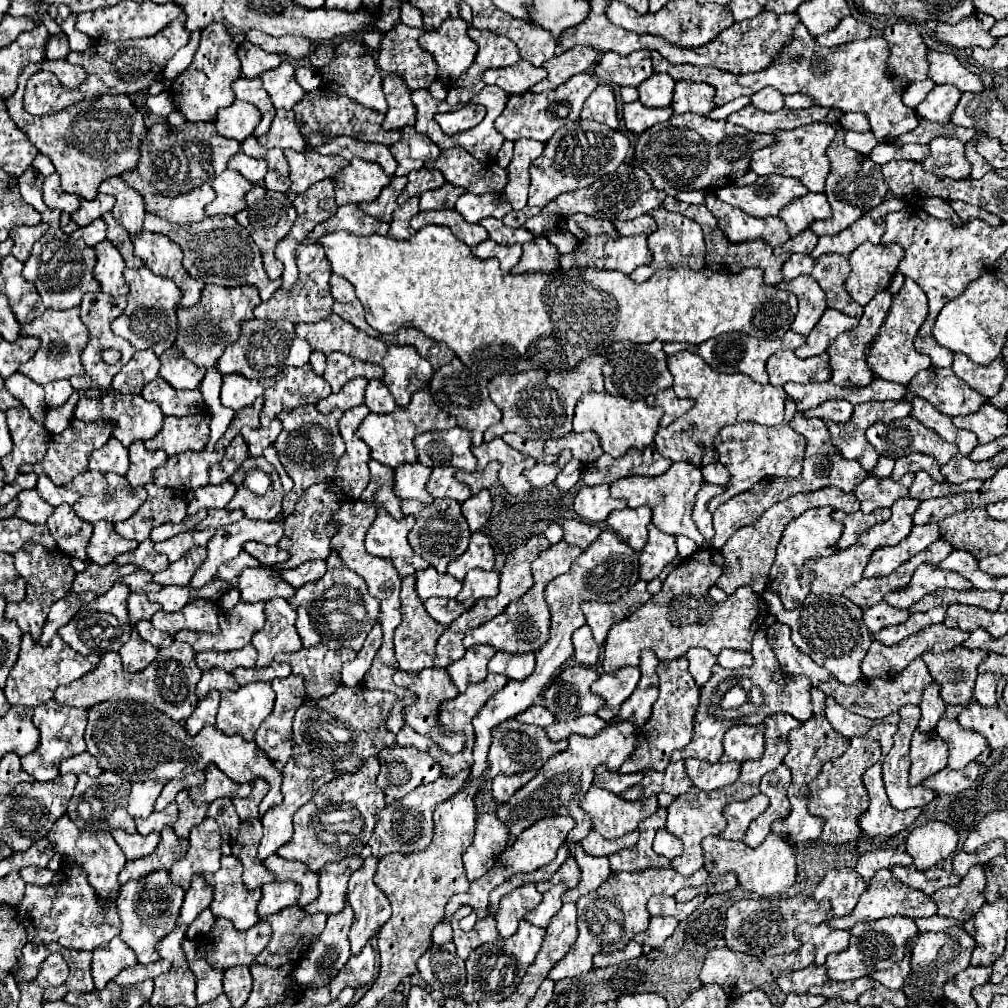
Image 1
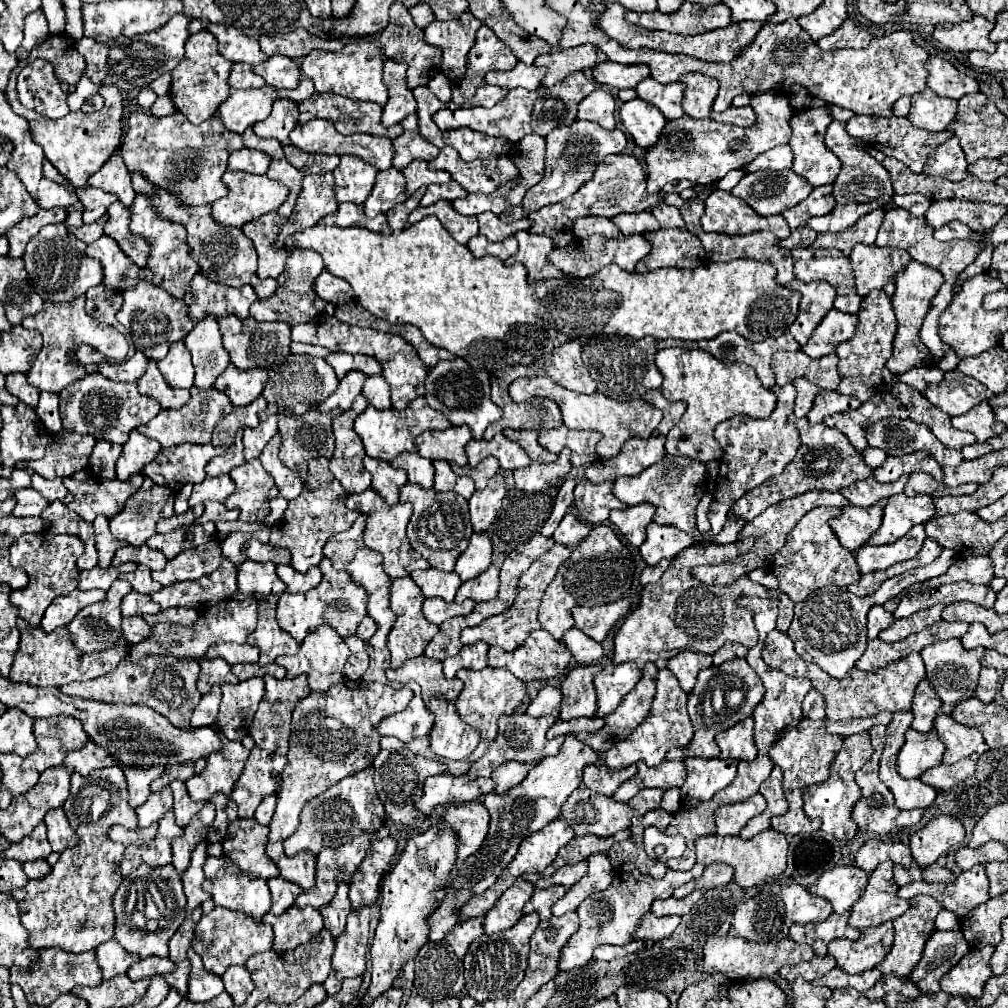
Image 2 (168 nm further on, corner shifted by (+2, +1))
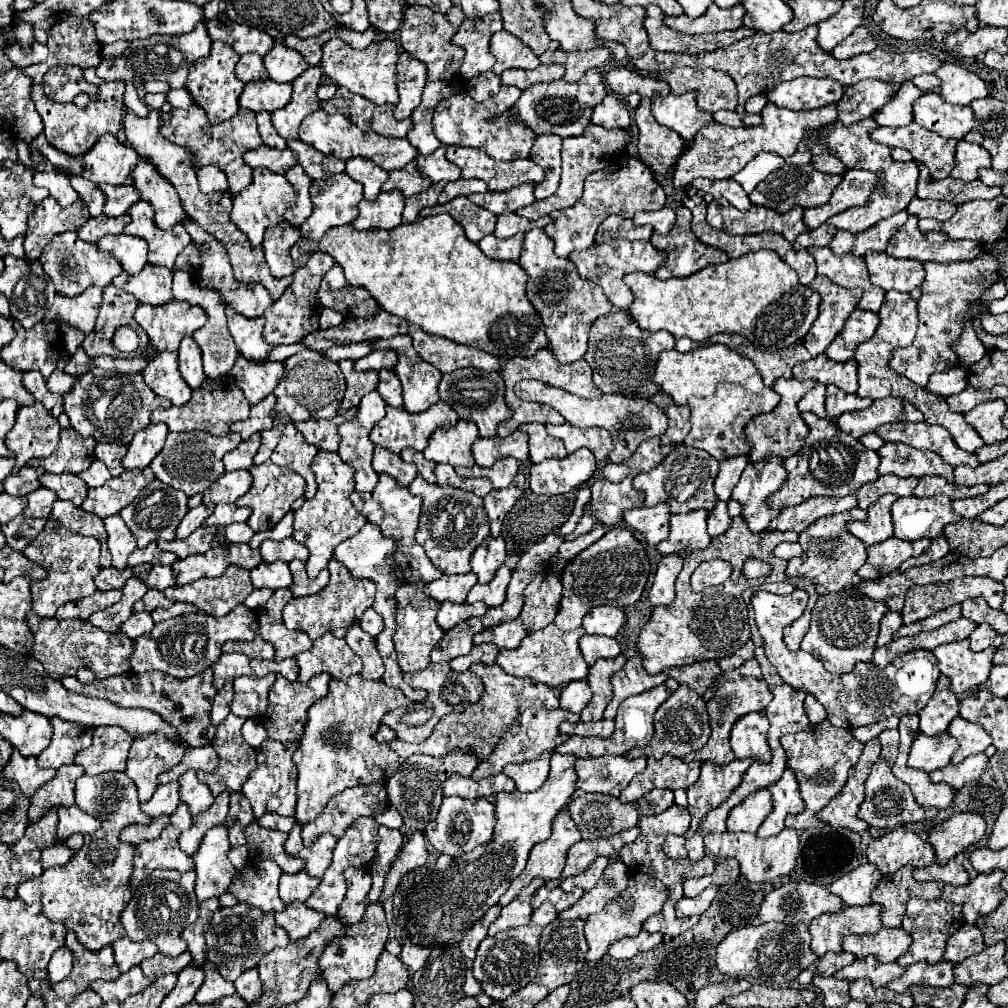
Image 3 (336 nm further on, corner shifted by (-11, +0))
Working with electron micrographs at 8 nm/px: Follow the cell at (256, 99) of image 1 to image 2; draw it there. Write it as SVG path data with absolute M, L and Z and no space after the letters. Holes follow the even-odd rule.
M234 62L232 70L230 70L230 76L228 76L228 84L236 90L240 90L240 88L248 90L248 88L262 88L264 80L260 76L256 76L250 66Z

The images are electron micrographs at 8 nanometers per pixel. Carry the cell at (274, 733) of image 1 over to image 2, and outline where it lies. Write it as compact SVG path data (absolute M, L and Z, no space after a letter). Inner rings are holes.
M266 676L264 682L266 682L266 694L264 694L264 698L260 702L258 712L254 714L254 720L250 722L250 730L248 732L254 738L258 748L270 750L274 754L286 754L288 752L288 736L290 736L290 716L292 716L292 710L294 710L296 702L300 698L310 694L310 686L308 686L306 676L296 676L294 680L288 680L288 678L276 680L274 676Z

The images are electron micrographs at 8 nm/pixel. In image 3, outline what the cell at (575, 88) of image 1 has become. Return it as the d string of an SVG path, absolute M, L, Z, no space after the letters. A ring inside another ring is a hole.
M591 69L577 83L565 83L561 79L561 81L531 85L521 93L521 99L515 103L515 107L509 109L509 113L515 121L521 121L525 127L531 127L537 135L553 133L559 135L561 139L575 137L581 135L583 129L589 125L595 105L599 105L607 93L609 91L605 91L603 75L597 69Z

